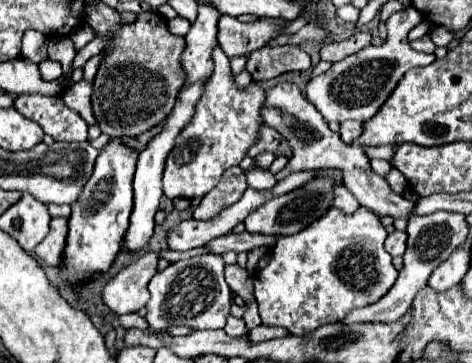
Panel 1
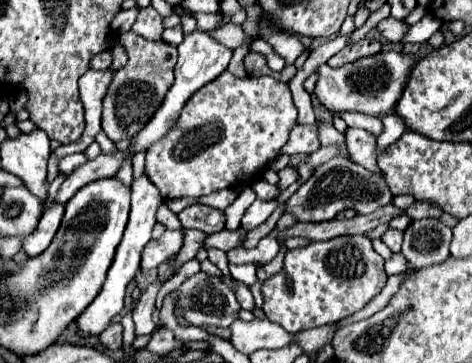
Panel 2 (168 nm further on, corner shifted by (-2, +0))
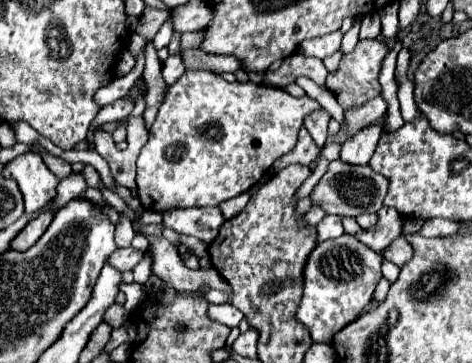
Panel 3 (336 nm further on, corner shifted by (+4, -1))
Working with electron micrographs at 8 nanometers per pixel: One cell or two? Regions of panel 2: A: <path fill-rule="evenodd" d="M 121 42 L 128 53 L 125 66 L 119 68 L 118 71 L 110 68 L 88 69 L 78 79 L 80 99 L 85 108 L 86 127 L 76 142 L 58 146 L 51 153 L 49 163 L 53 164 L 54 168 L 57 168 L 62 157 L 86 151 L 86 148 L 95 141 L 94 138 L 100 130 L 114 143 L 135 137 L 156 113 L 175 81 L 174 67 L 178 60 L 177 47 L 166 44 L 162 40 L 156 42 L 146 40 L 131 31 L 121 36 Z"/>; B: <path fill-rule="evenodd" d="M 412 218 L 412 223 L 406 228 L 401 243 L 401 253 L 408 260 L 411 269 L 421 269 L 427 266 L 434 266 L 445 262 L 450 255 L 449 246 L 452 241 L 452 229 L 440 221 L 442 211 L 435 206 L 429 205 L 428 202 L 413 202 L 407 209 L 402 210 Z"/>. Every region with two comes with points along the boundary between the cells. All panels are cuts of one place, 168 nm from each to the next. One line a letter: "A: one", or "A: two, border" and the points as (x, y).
A: two, border (117, 71), (112, 76), (102, 99), (101, 129)
B: two, border (439, 219), (427, 217), (412, 221)

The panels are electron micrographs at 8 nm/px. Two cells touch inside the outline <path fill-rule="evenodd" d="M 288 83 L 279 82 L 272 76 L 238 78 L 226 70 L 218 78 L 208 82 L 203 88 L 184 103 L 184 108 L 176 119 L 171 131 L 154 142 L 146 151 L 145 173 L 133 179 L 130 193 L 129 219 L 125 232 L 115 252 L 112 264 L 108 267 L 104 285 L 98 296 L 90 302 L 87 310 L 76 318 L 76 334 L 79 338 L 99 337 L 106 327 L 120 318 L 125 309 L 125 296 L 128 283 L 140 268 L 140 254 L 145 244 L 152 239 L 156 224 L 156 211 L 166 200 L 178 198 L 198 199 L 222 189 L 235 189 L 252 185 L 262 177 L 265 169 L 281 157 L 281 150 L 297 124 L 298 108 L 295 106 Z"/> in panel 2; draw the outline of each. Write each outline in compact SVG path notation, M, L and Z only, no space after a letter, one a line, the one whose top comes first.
M226 70L208 82L184 103L171 131L154 142L146 151L145 173L163 201L178 198L198 199L222 189L235 189L252 185L262 177L265 169L281 157L281 150L297 124L298 108L295 106L288 83L272 76L238 78Z
M142 175L136 180L133 179L130 193L129 219L125 227L125 232L115 252L112 264L108 267L104 285L98 293L98 296L90 302L87 310L79 314L76 318L76 334L79 338L99 337L106 327L120 318L125 309L125 296L128 283L134 279L134 275L140 268L140 254L145 244L152 239L153 226L156 224L156 211L163 203L160 192L155 189L147 176Z

